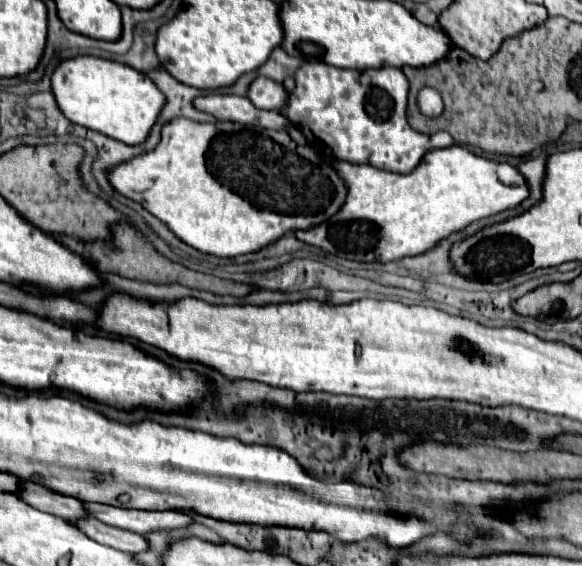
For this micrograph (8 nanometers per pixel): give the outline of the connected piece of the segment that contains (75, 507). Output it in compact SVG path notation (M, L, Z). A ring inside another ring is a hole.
M25 481L21 491L17 493L17 497L21 497L23 501L27 501L31 507L63 517L67 521L77 521L77 519L87 519L89 515L85 513L83 501L77 501L75 497L67 497L61 493L55 493L51 489L45 489L43 485Z

